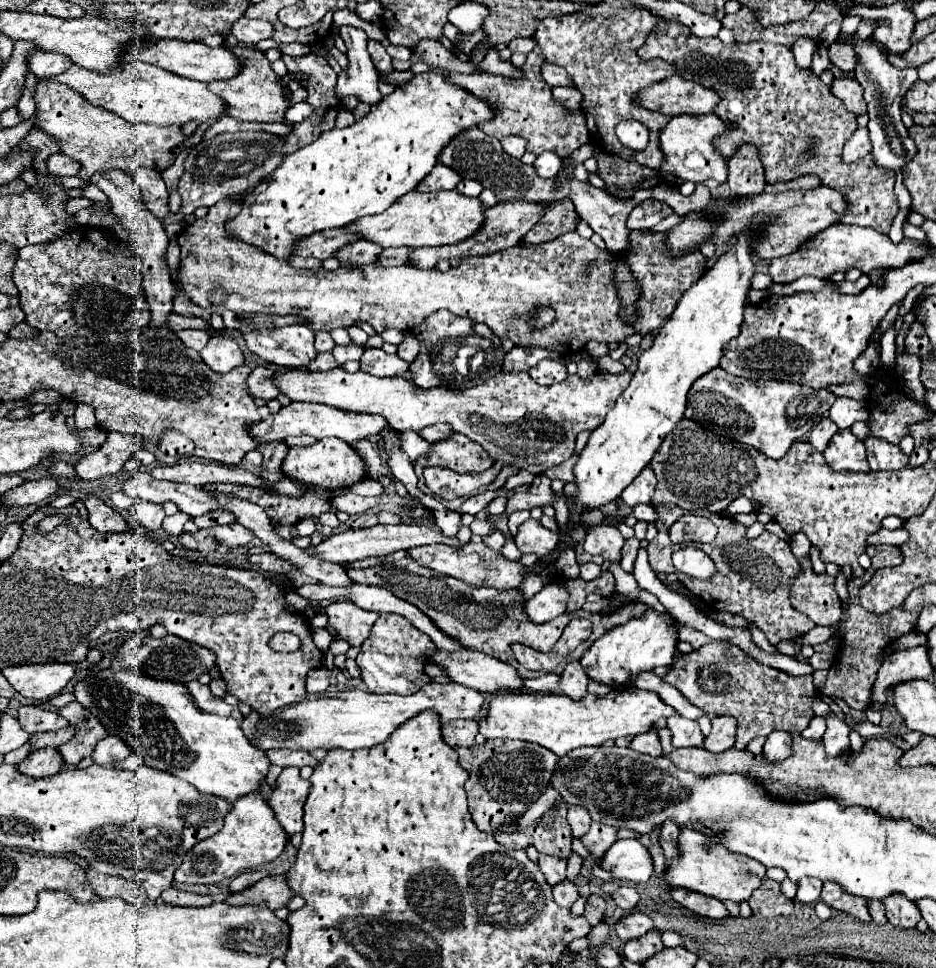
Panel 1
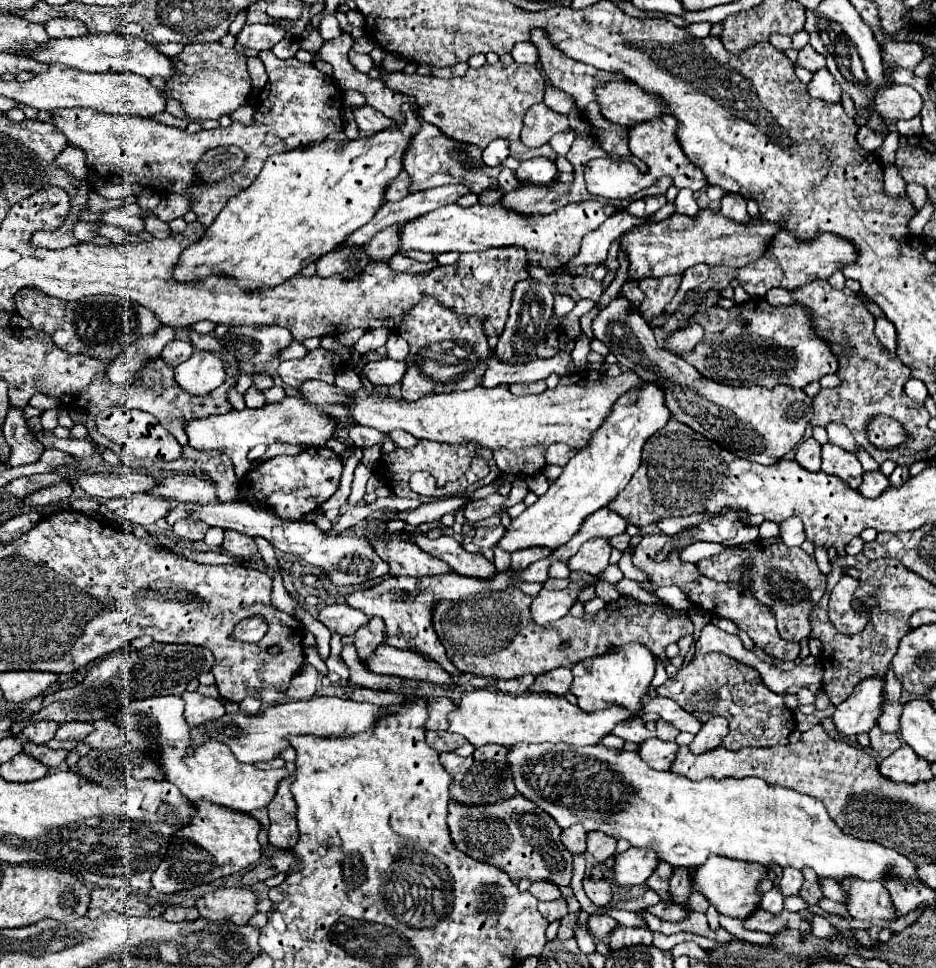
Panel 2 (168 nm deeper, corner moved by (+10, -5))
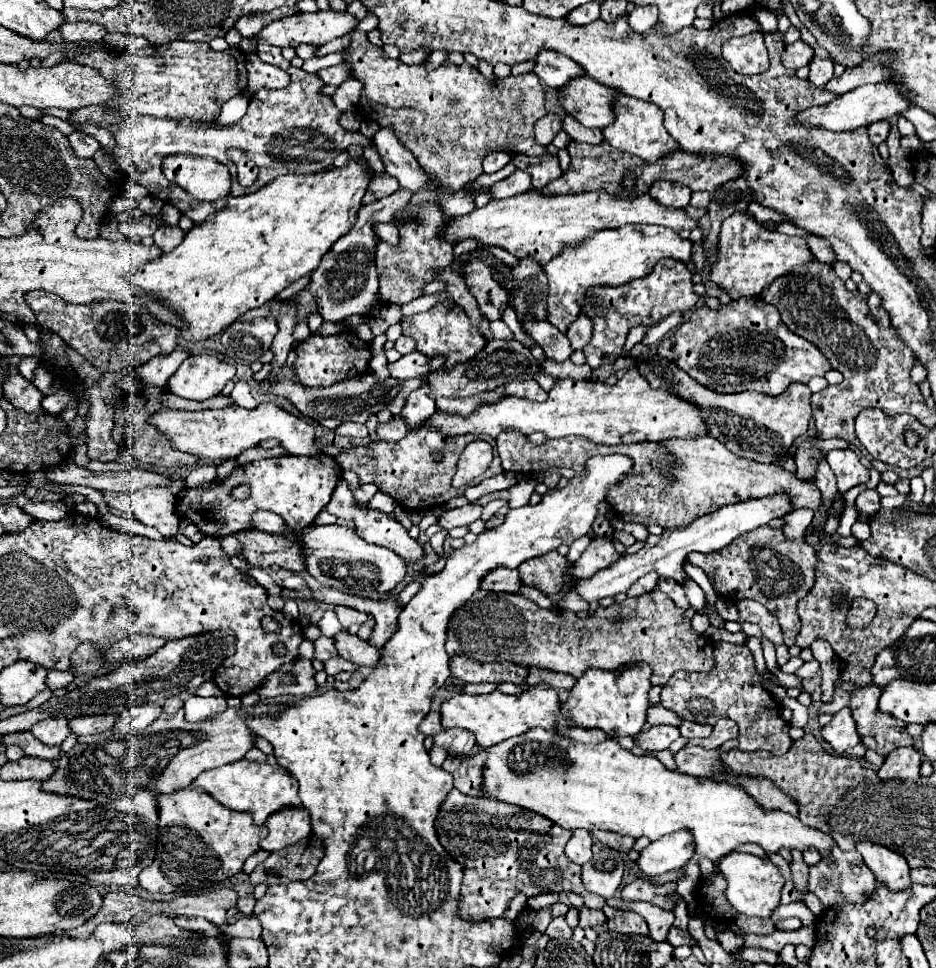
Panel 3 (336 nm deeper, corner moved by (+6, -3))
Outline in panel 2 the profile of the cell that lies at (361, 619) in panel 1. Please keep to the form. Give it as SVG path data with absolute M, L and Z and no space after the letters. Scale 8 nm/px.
M330 604L320 610L318 620L330 630L340 636L352 636L360 626L368 622L368 616L360 610L354 610L346 604Z

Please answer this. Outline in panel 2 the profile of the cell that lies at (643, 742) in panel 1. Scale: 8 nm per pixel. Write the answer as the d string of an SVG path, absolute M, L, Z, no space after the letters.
M648 738L640 744L640 758L646 760L654 770L670 770L670 762L674 762L674 754L678 752L676 742L662 742L658 738Z

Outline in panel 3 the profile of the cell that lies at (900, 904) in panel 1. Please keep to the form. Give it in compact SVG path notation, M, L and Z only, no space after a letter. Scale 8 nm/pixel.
M834 848L834 856L830 860L822 858L820 864L810 866L810 892L814 892L826 908L838 906L838 904L862 904L866 902L878 886L878 880L870 868L866 868L862 856L858 856L856 850L844 852L840 848Z

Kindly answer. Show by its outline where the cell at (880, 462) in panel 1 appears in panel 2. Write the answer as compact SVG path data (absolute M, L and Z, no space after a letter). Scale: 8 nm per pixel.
M866 472L858 490L866 498L878 498L878 494L882 494L888 486L890 486L890 482L882 472Z

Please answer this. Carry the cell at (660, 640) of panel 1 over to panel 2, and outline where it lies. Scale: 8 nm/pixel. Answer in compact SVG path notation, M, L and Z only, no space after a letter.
M626 644L620 650L610 650L604 656L578 662L572 668L574 682L570 686L570 692L578 698L578 708L584 712L602 710L616 704L630 710L632 716L638 716L642 712L642 698L648 694L654 672L656 664L650 650L642 644Z

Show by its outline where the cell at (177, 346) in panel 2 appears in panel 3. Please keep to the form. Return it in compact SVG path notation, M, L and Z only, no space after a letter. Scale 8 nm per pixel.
M174 350L170 354L154 356L154 360L148 360L148 364L142 364L136 368L138 376L142 378L142 384L158 384L164 386L168 378L176 372L176 368L188 358L188 352Z

